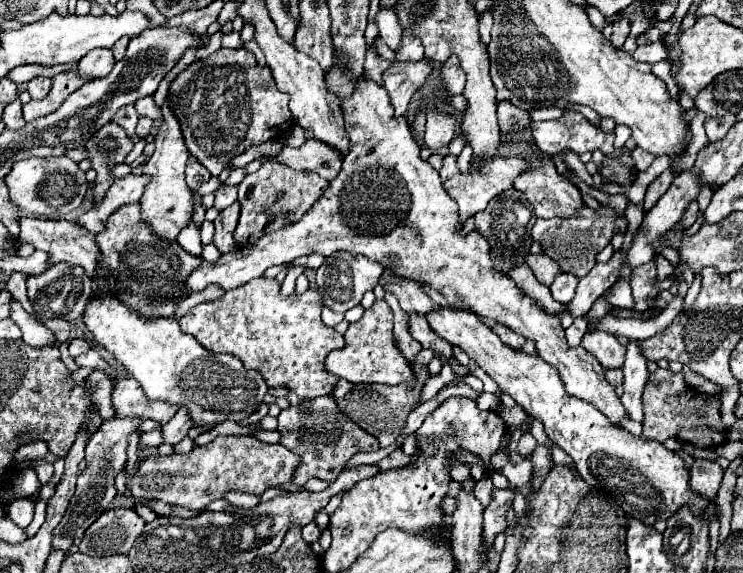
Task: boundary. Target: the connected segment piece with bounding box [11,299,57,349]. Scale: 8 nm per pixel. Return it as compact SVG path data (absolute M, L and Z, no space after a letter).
M13 299L11 301L11 319L21 327L21 331L23 331L23 341L27 343L27 345L31 345L31 347L51 347L51 345L55 345L55 335L43 325L43 323L37 323L37 319L33 317L33 315L29 315L29 313L25 313L21 307L19 307L19 303Z

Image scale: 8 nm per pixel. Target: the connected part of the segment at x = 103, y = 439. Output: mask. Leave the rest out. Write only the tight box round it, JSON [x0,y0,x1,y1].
[51,417,139,553]

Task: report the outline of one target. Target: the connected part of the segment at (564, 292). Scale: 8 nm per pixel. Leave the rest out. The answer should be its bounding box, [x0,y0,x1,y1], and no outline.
[549,273,577,303]

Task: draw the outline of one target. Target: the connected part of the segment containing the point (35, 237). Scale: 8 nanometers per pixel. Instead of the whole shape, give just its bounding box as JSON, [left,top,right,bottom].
[17,217,101,281]

